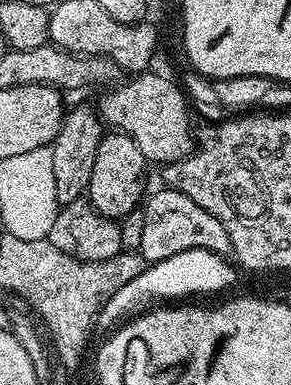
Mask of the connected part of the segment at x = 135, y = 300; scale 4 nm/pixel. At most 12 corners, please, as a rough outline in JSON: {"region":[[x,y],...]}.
{"region":[[177,250],[117,290],[96,316],[114,329],[159,298],[229,287],[237,274],[209,250]]}

